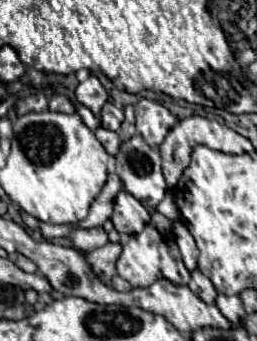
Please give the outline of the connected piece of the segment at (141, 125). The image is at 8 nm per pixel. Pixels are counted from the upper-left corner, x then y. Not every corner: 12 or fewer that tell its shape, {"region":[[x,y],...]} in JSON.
{"region":[[142,98],[136,130],[150,146],[160,146],[174,128],[162,104]]}

